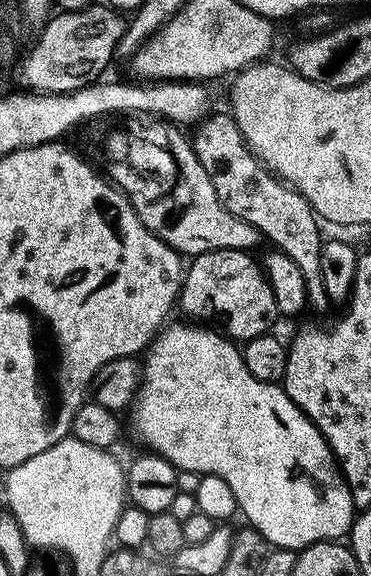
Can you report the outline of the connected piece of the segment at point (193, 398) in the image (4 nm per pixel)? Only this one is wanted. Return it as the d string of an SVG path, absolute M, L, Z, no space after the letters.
M192 321L183 322L169 322L157 334L154 342L147 348L146 354L143 356L140 388L136 391L134 406L130 411L130 414L132 414L132 431L136 434L137 441L144 446L141 448L166 457L181 471L196 471L200 476L217 475L226 481L237 499L239 514L241 516L244 514L248 518L245 519L247 526L254 528L258 533L262 533L262 537L266 537L266 541L273 548L286 547L290 551L299 552L301 549L310 546L311 543L343 540L351 532L354 522L352 498L350 497L348 483L340 474L339 466L334 465L332 450L328 448L328 442L324 440L320 430L304 416L302 409L298 409L298 405L294 405L294 401L290 401L290 397L285 393L283 386L258 381L254 377L254 373L250 373L250 369L246 369L246 361L241 348L227 335L208 325L197 325Z

